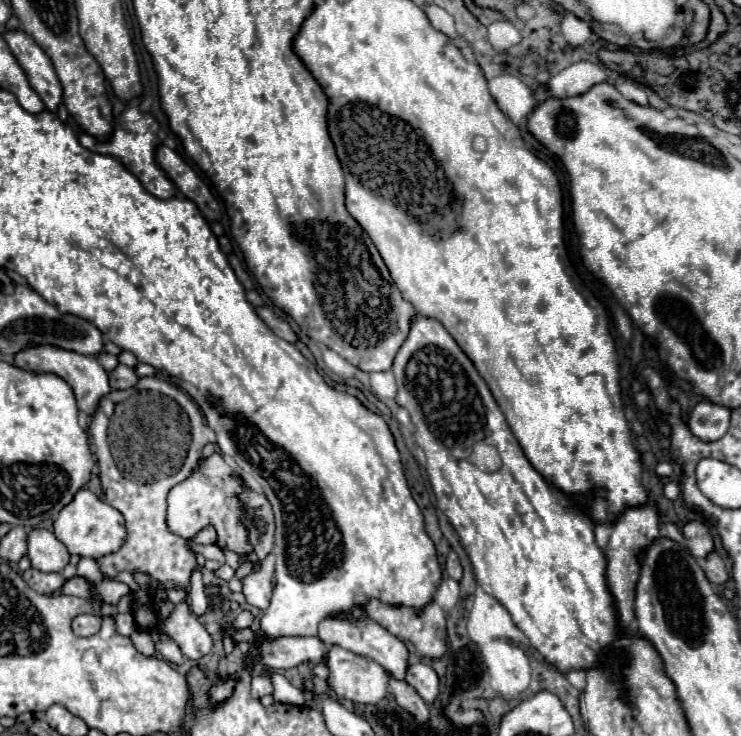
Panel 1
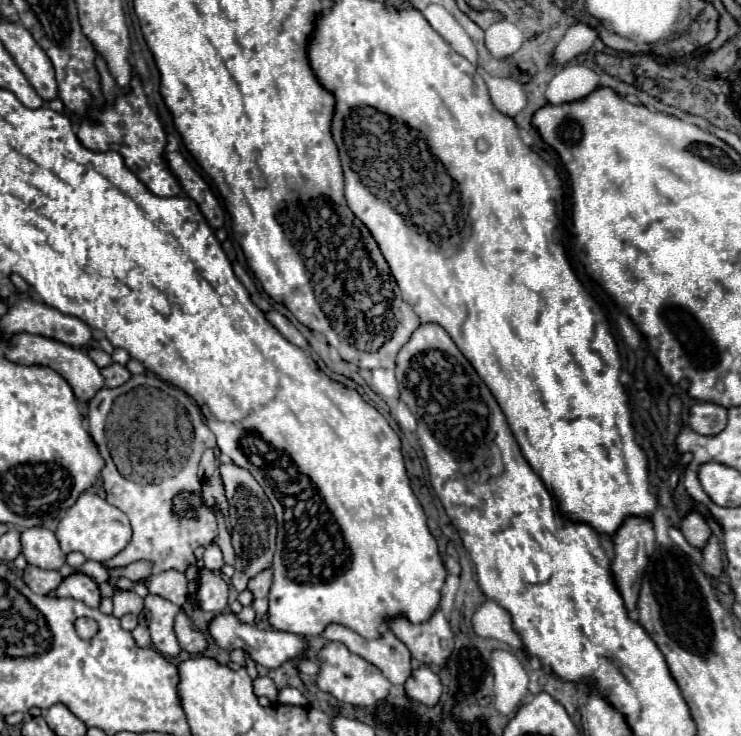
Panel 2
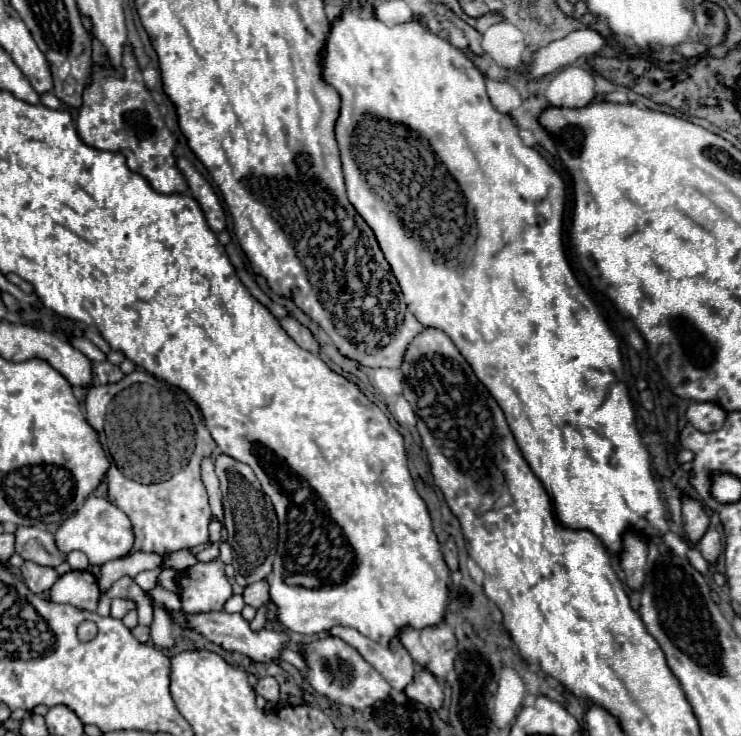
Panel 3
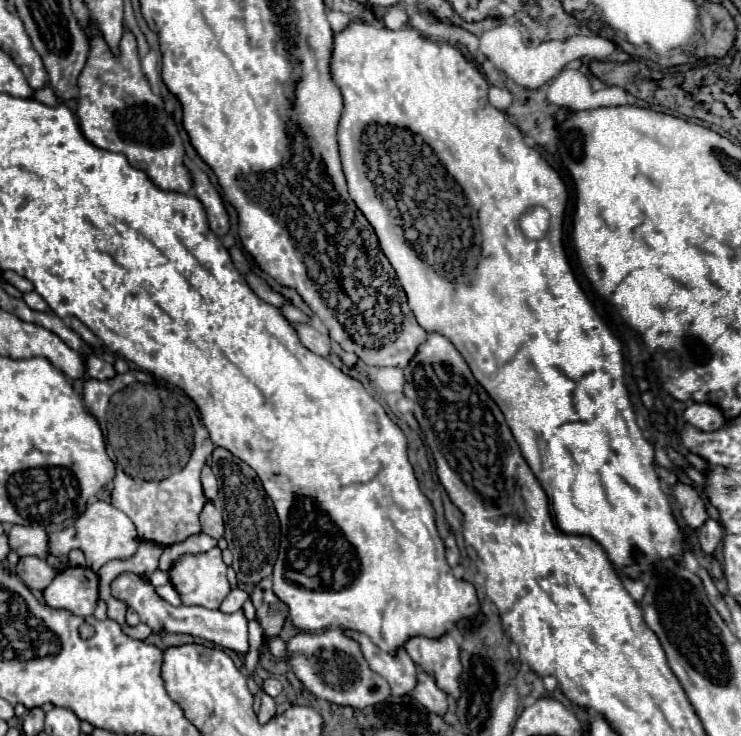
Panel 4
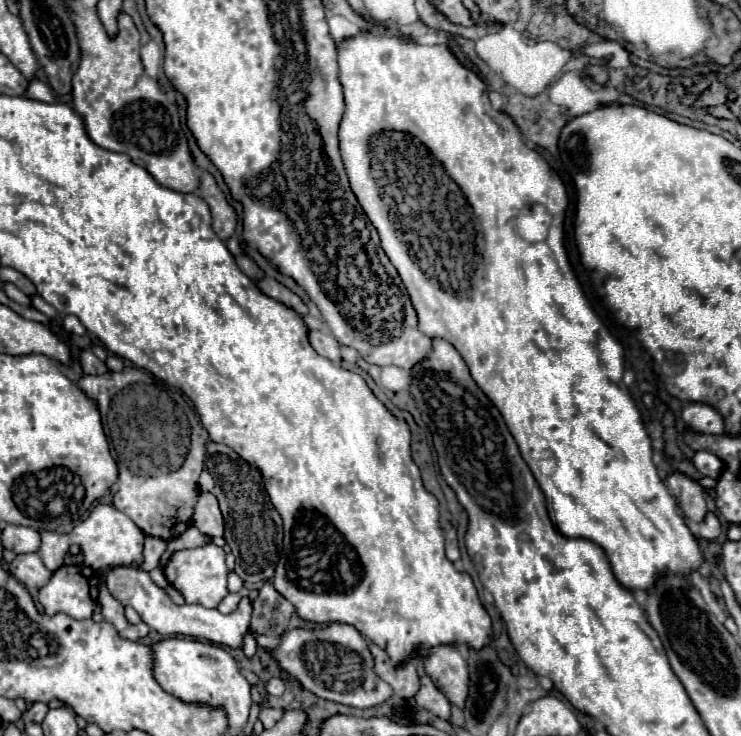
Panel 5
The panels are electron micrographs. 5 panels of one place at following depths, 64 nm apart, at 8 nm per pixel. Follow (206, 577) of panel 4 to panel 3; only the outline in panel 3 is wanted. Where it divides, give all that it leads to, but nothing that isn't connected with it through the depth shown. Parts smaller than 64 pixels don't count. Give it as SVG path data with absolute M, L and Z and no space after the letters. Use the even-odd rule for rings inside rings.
M220 560L214 562L198 562L196 566L188 568L184 576L180 578L180 600L182 600L182 610L184 612L218 612L224 608L226 600L232 596L232 586L224 574L224 564Z

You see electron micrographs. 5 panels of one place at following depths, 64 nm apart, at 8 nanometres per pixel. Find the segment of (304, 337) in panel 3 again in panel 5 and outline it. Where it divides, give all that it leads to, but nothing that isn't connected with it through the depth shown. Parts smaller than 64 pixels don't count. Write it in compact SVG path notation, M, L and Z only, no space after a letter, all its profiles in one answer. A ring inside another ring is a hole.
M308 330L308 340L310 346L324 358L332 360L332 362L340 362L340 344L336 342L336 338L332 334L320 332L320 330Z

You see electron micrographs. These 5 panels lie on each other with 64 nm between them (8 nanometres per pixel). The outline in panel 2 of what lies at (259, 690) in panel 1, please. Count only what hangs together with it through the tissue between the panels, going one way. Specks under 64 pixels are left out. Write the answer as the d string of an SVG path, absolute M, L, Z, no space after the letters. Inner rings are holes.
M258 676L254 680L254 694L256 696L266 696L266 698L270 698L270 702L276 702L278 688L276 688L276 684L268 676Z

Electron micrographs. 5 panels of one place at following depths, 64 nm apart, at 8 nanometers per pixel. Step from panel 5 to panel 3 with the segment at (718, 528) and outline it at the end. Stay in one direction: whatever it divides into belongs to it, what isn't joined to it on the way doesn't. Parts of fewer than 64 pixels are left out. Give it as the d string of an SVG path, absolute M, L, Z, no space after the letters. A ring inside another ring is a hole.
M710 526L708 528L708 532L704 534L704 538L700 540L700 544L698 544L698 548L700 548L700 552L702 552L702 556L704 556L704 560L708 562L708 564L716 564L718 562L718 556L720 556L720 550L722 550L722 542L720 542L720 534Z

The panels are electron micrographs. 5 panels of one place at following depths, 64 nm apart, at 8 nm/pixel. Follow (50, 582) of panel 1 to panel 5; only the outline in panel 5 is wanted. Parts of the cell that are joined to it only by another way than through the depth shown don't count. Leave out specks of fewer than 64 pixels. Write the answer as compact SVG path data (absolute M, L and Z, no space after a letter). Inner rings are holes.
M18 554L10 564L10 572L30 590L40 590L52 578L52 572L44 566L38 554Z

